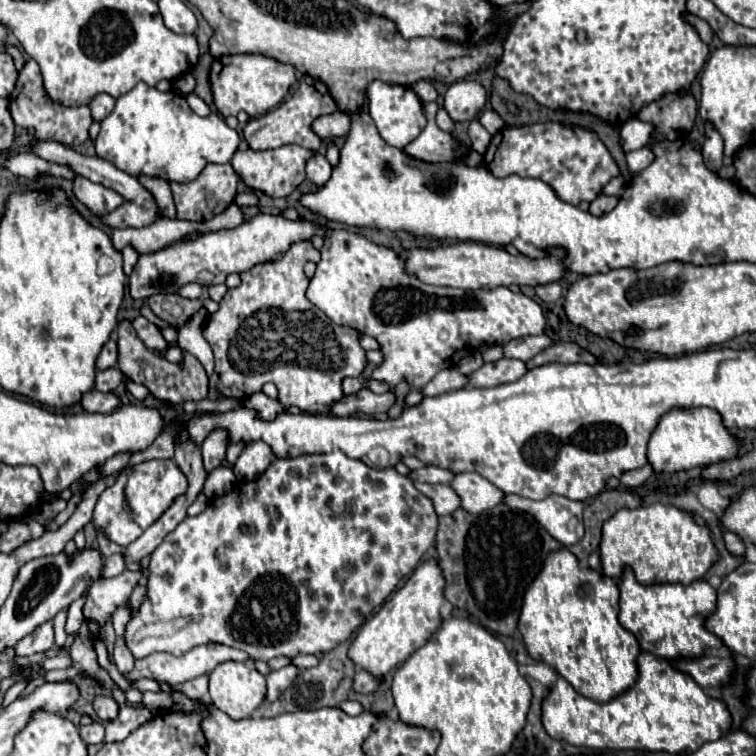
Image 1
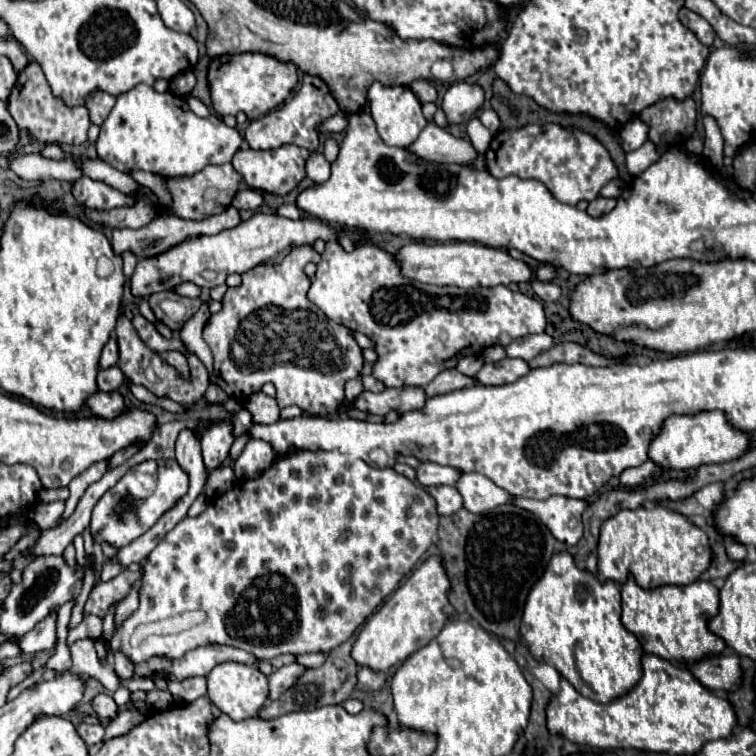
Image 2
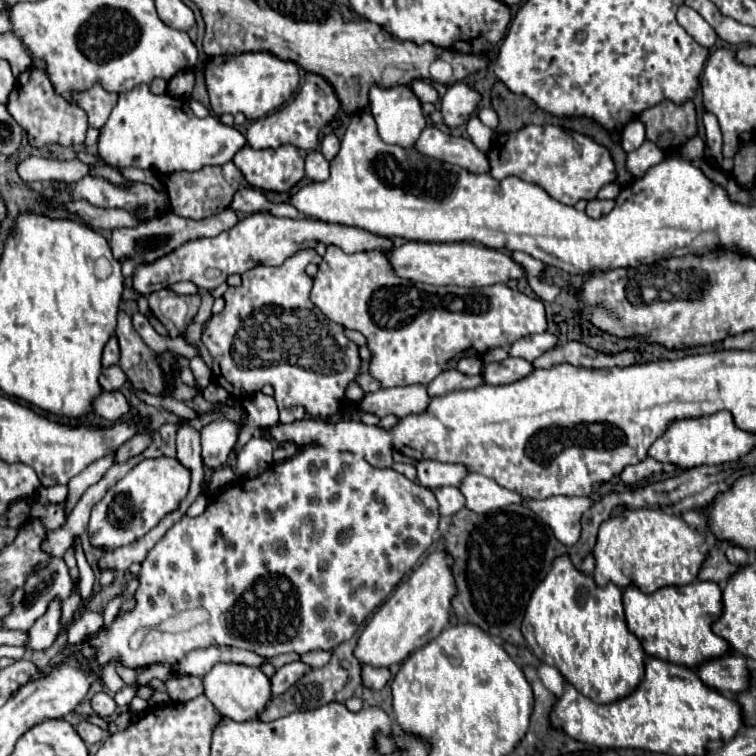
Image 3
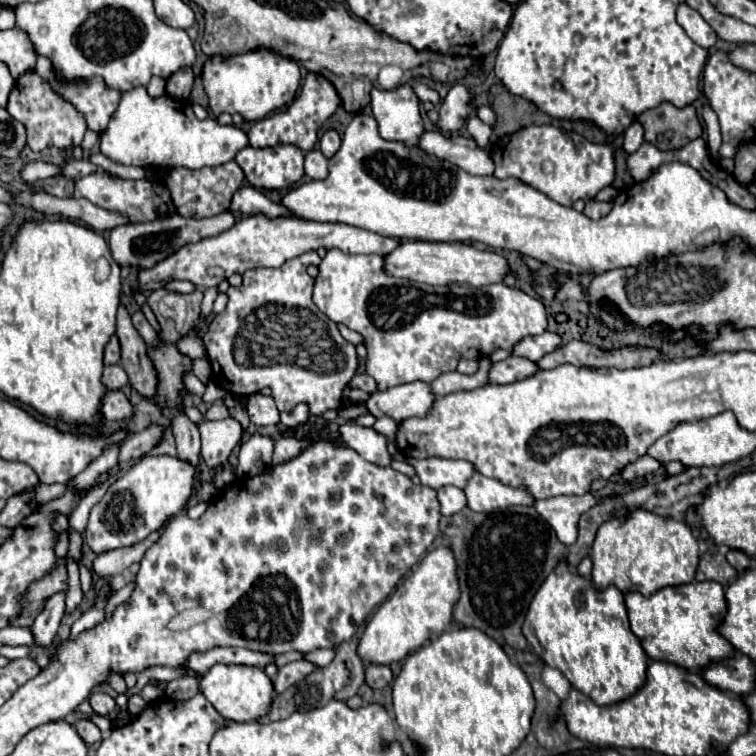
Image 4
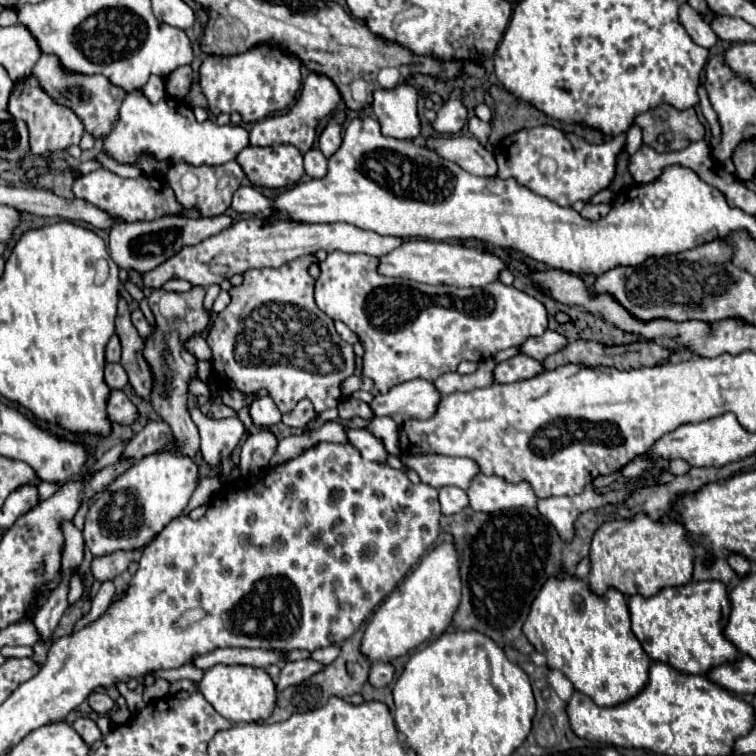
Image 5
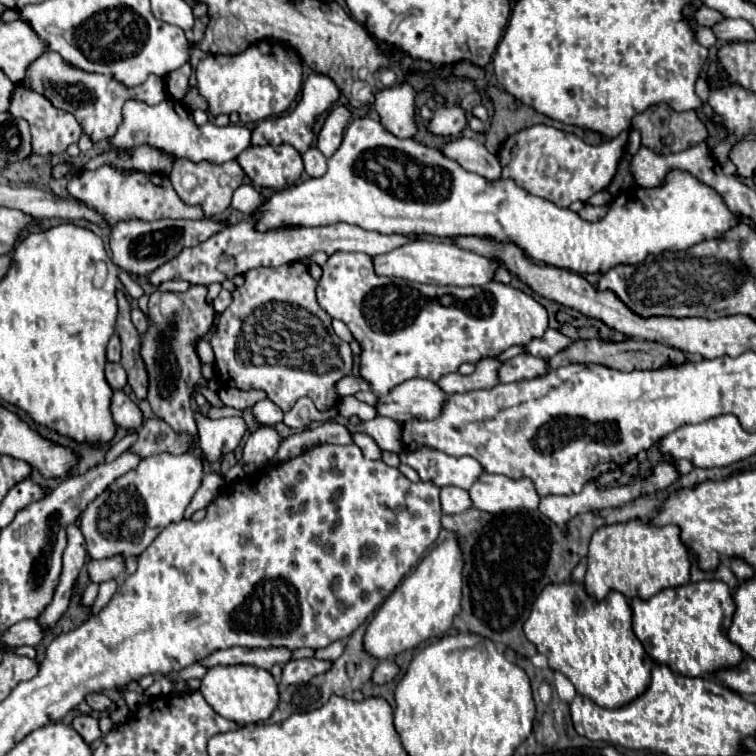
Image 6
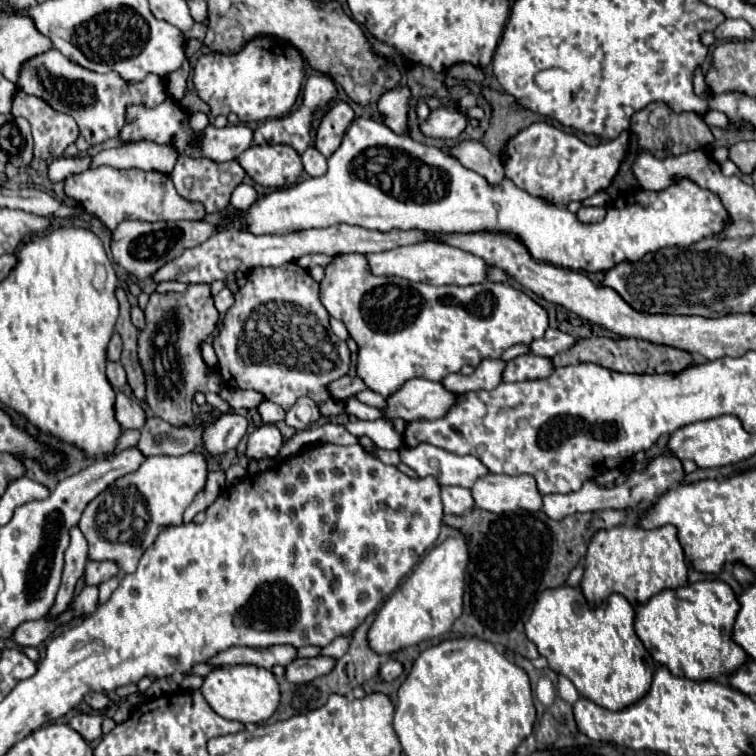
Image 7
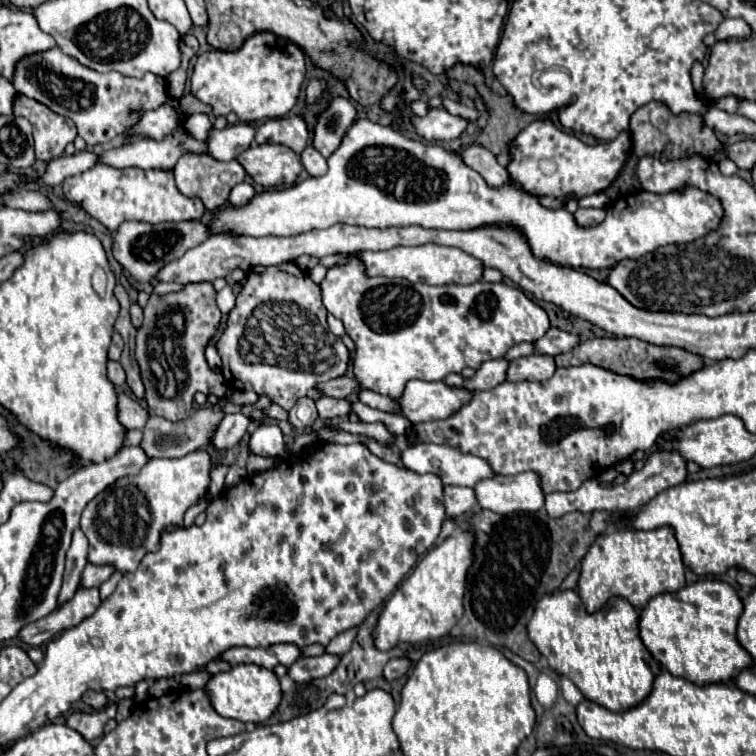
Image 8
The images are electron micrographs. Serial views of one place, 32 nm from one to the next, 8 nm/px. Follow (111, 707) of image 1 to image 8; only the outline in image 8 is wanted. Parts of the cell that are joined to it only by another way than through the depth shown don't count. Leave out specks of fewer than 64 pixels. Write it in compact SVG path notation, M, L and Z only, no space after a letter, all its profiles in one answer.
M88 690L88 692L84 692L82 700L84 700L84 702L88 704L88 706L96 708L96 710L100 710L100 708L104 708L104 706L106 706L106 696L104 696L104 692L96 692L96 690Z

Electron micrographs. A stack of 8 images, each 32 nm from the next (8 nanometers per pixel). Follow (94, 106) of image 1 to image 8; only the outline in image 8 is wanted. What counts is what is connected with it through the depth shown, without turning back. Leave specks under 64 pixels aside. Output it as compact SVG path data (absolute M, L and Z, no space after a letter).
M58 46L20 58L16 62L12 84L16 94L32 98L52 112L70 118L78 128L78 136L82 136L88 146L104 144L124 134L142 118L144 112L156 110L168 98L166 80L162 76L148 72L144 78L130 78L114 70L96 72L64 54Z

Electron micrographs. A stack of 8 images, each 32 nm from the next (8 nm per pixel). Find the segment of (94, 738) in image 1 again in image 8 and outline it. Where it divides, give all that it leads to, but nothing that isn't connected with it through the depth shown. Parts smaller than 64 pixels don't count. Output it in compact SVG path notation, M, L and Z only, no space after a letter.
M98 710L94 714L86 714L86 712L74 712L66 718L66 726L70 726L72 730L80 732L86 740L94 740L98 736L102 736L102 728L104 724L110 720L112 716L108 714L108 710Z

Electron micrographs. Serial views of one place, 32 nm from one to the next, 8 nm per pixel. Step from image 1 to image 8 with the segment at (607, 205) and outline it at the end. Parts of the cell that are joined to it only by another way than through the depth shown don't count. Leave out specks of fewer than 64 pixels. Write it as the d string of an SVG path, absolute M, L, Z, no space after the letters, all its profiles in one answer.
M578 208L574 212L574 220L582 228L590 228L590 226L600 224L604 220L604 216L606 216L606 212L602 208L600 210L596 210L596 208Z

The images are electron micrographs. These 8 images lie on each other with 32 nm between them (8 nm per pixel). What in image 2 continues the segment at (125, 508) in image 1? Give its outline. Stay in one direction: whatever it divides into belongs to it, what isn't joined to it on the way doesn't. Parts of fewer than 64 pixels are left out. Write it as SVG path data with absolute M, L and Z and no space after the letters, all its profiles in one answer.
M144 460L142 464L130 468L126 476L110 488L92 510L90 530L98 544L106 542L110 546L126 546L140 538L148 528L152 528L158 518L168 512L184 494L188 492L188 474L180 468L176 460Z

